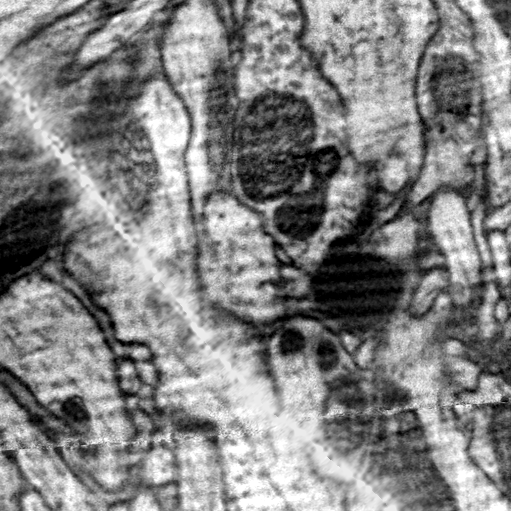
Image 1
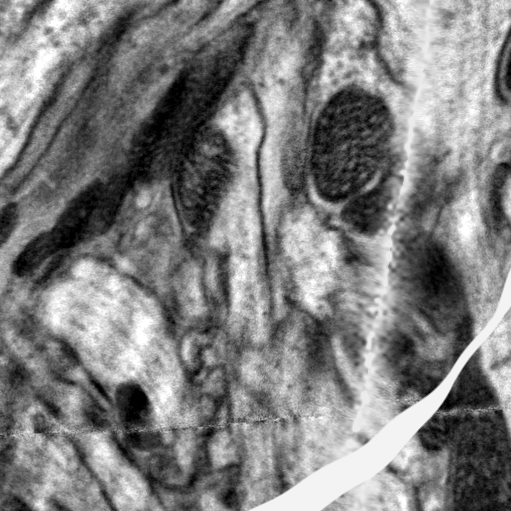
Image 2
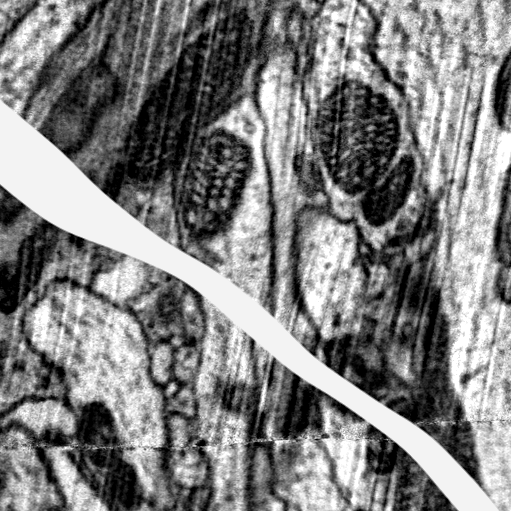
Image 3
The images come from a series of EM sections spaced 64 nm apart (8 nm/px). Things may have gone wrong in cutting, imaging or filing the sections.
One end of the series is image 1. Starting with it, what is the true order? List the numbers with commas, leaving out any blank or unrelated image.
1, 2, 3

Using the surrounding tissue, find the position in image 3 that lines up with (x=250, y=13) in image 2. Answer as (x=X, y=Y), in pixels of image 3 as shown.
(x=246, y=6)

